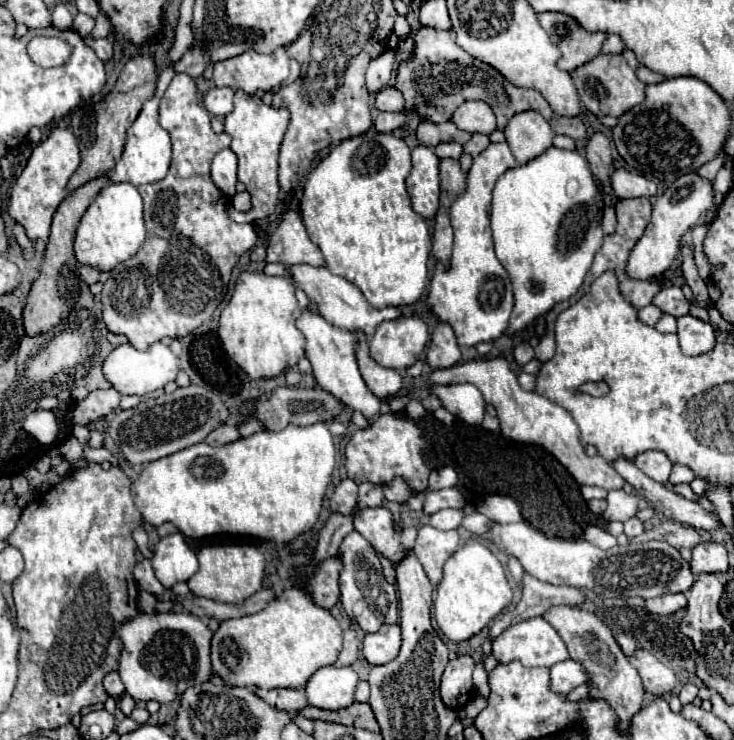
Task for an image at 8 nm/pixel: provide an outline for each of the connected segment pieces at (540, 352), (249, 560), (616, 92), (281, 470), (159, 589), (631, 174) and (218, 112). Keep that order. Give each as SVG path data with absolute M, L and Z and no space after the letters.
M556 308L556 310L552 310L552 312L548 314L546 334L544 334L544 338L540 340L540 344L538 344L538 348L536 348L536 358L538 358L540 362L546 362L546 360L550 360L550 358L554 356L554 350L556 350L556 342L554 342L554 318L556 318L558 312L560 312L560 310Z
M206 546L197 553L197 559L200 562L200 570L188 580L188 584L190 590L200 598L242 604L262 586L266 560L257 546Z
M600 54L594 60L590 60L588 64L580 66L574 74L574 84L576 90L584 102L584 106L596 114L596 116L614 116L620 118L624 112L628 112L630 108L634 108L636 104L640 104L644 100L644 88L646 84L642 84L636 76L636 72L626 64L624 56L620 54Z
M316 422L310 426L286 426L284 430L278 432L256 432L250 438L240 438L236 442L224 444L224 446L208 446L208 444L194 444L188 446L186 450L180 450L176 454L170 454L166 458L154 460L150 464L146 464L146 468L142 470L142 474L138 476L138 480L132 484L132 496L134 496L134 504L140 510L144 522L160 526L164 522L172 522L186 538L208 538L208 536L216 536L216 534L242 534L242 536L256 536L260 540L272 540L276 546L286 546L290 544L296 536L312 530L320 518L322 506L324 506L324 498L326 492L330 488L332 482L332 472L334 472L334 464L336 464L336 448L334 448L334 438L328 430L326 422Z
M144 558L140 562L136 562L136 568L134 568L134 578L140 586L140 590L144 592L150 592L154 596L162 596L164 594L164 586L158 582L158 578L154 576L154 570L150 566L150 560Z
M618 168L610 176L612 190L618 198L638 198L638 196L654 196L657 193L657 181L639 172Z
M212 86L204 92L204 106L214 116L226 116L232 110L232 96L234 96L232 88Z

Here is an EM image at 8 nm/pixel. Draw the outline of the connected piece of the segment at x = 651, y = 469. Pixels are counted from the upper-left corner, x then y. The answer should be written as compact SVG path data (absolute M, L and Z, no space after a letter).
M648 450L648 452L638 454L636 460L634 460L634 464L646 476L650 476L652 480L662 482L662 484L668 482L668 476L672 472L672 462L668 460L668 456L664 452L658 452L658 450Z

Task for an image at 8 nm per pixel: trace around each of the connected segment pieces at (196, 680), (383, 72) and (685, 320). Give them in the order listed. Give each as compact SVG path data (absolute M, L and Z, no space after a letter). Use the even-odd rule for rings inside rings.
M138 612L120 626L118 636L122 640L118 674L126 686L126 694L134 700L168 704L182 696L186 688L208 682L214 676L210 666L212 632L204 620L190 612ZM166 622L170 622L170 626Z
M386 50L382 56L378 56L374 62L368 66L368 90L370 92L380 92L382 88L388 86L388 80L392 76L394 68L394 52Z
M682 316L678 318L678 338L686 356L698 356L714 348L716 330L710 322L702 322L694 316Z

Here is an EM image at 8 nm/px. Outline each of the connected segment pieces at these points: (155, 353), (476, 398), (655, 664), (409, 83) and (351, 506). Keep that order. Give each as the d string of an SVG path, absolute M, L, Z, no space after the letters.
M156 342L154 346L150 346L148 350L136 350L134 346L130 344L120 344L116 346L108 358L104 360L102 364L102 372L104 372L104 378L112 384L112 388L116 388L122 396L128 396L128 394L136 394L136 396L142 396L142 394L150 394L154 392L156 388L164 388L166 382L172 382L176 380L176 374L180 370L180 360L178 356L172 354L172 350L160 342Z
M456 384L456 386L432 386L432 394L442 400L442 406L448 408L456 418L466 424L480 426L486 412L486 400L474 384Z
M636 650L628 660L640 672L644 690L648 694L664 696L664 694L670 694L676 688L674 672L668 666L664 666L660 660L656 660L650 652Z
M422 26L414 34L414 50L412 56L398 66L396 88L404 96L404 110L414 110L420 118L430 122L446 122L452 118L454 110L466 100L484 100L492 106L498 116L498 128L504 130L506 122L524 110L540 110L546 120L554 118L552 108L542 98L538 100L538 92L530 88L518 88L510 84L502 74L498 74L492 66L476 60L468 52L464 52L456 44L456 34L452 30L434 30Z
M346 478L334 488L334 494L330 498L330 508L334 512L350 514L352 510L356 510L356 498L358 498L358 484Z

